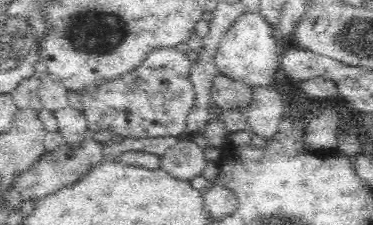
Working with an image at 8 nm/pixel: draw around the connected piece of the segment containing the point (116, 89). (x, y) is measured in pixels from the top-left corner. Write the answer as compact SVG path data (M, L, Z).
M156 48L134 67L114 78L101 79L84 90L69 90L69 106L78 109L87 120L87 130L110 130L119 138L182 137L186 120L197 101L193 85L194 62L176 48Z

